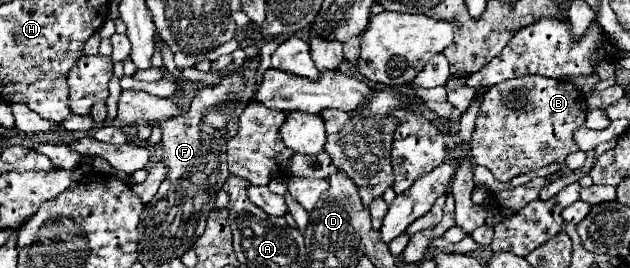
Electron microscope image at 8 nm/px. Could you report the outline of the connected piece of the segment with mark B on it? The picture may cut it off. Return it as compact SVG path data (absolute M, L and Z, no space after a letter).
M533 74L505 80L503 84L495 84L493 88L489 88L483 96L477 128L473 132L471 146L469 146L469 158L473 164L481 164L489 168L499 182L509 182L519 174L527 174L531 170L539 170L549 164L563 164L569 154L579 150L579 146L573 140L573 132L585 126L585 116L587 116L585 98L573 82L553 80L545 76L533 76Z

